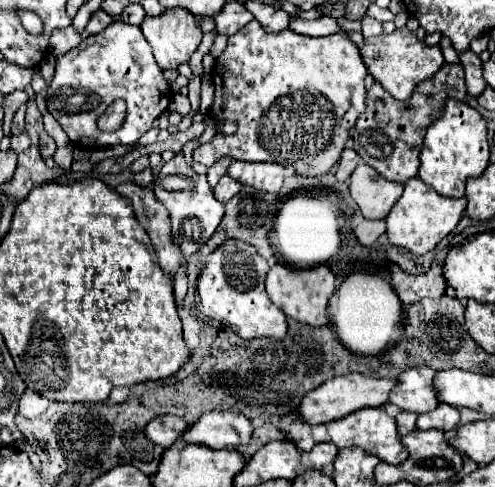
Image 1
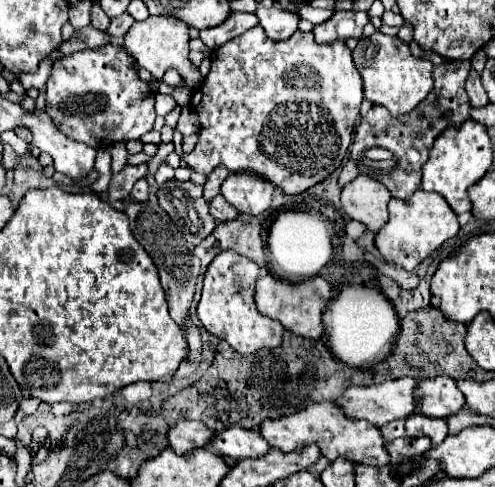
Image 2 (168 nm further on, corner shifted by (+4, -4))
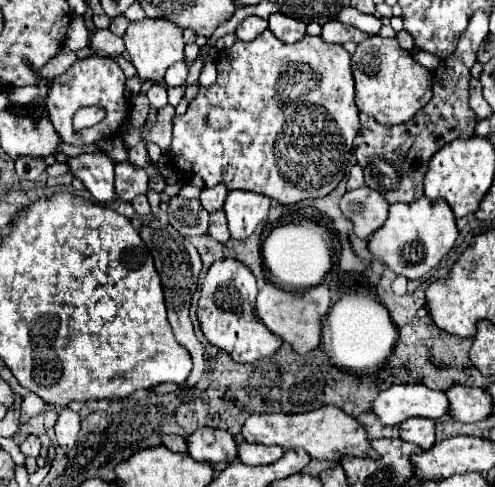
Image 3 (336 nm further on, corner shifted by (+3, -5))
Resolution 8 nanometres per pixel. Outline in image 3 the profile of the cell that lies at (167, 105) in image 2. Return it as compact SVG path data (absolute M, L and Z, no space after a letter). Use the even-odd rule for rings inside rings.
M153 85L145 95L147 95L147 99L149 99L149 103L151 103L153 109L161 109L163 105L167 105L165 85Z

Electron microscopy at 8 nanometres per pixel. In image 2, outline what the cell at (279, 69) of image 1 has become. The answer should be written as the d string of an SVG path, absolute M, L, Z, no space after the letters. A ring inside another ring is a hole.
M254 26L214 50L210 74L192 92L190 100L200 118L198 144L190 154L182 154L182 158L204 176L222 162L230 172L254 170L280 186L284 194L300 194L342 166L362 98L362 80L344 42L318 44L312 32L294 32L288 40L274 42L264 34L262 26Z

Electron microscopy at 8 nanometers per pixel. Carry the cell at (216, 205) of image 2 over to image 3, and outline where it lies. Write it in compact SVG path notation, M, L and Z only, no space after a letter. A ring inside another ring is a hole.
M213 211L211 213L209 235L215 237L215 241L221 241L221 243L225 243L229 239L229 229L227 229L227 221L225 221L225 213L223 211Z

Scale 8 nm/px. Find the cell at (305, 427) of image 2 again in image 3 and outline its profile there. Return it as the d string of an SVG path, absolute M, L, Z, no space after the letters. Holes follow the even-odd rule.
M323 405L315 411L309 413L297 413L297 415L281 415L281 413L271 413L271 415L251 415L247 417L241 435L249 443L263 443L263 445L279 445L283 449L293 449L301 447L309 453L311 459L321 459L321 461L339 461L343 455L353 455L353 457L379 457L379 453L373 451L369 437L363 429L363 425L343 413L341 409L333 405Z

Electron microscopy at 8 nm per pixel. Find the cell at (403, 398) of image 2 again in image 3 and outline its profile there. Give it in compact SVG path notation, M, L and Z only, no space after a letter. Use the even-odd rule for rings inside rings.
M393 385L391 389L383 391L377 401L373 401L373 413L385 425L399 425L409 417L425 417L437 421L449 415L449 399L443 391L433 391L425 385Z

